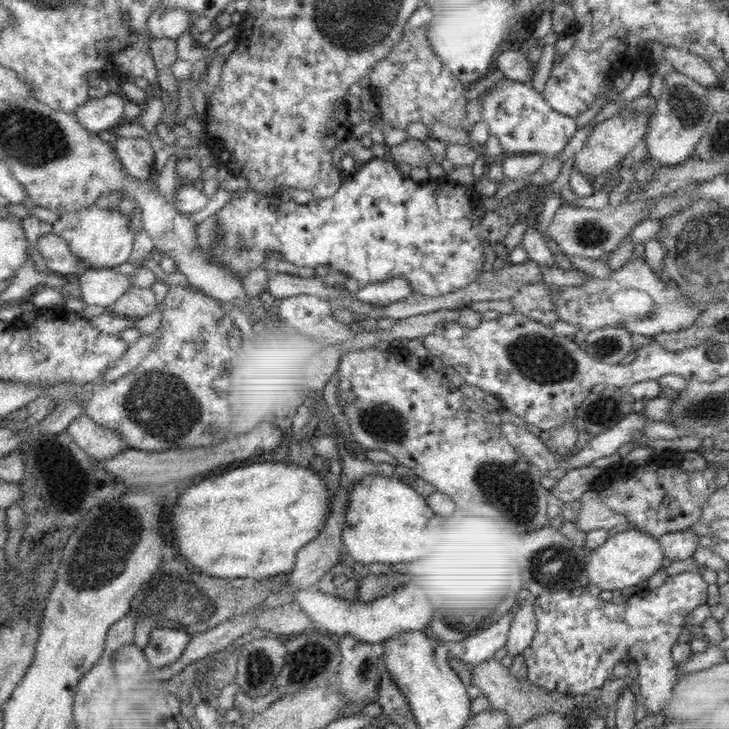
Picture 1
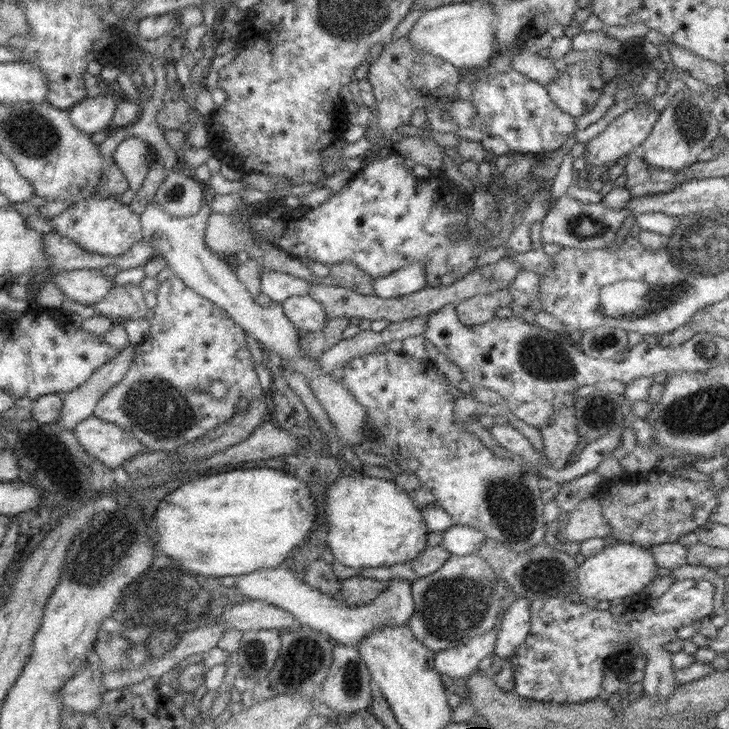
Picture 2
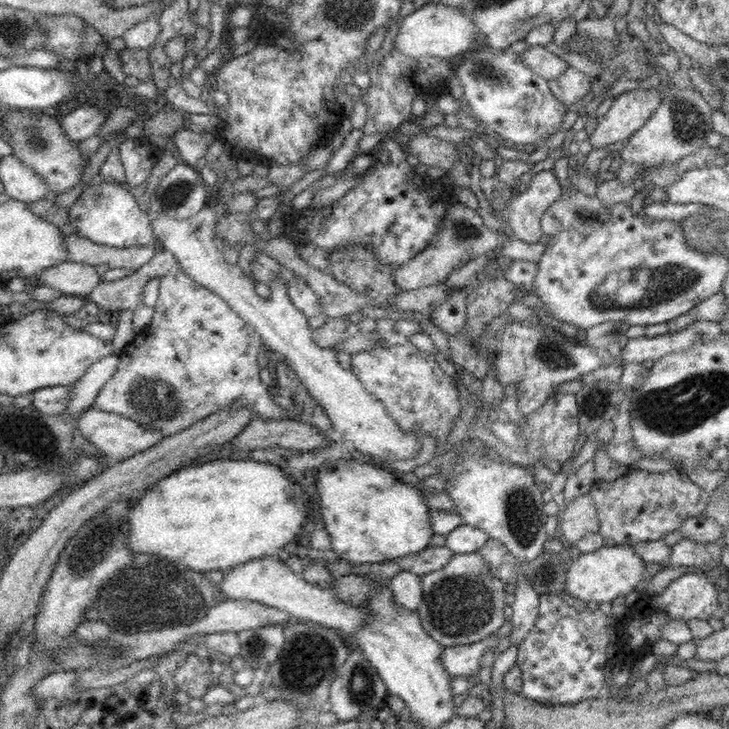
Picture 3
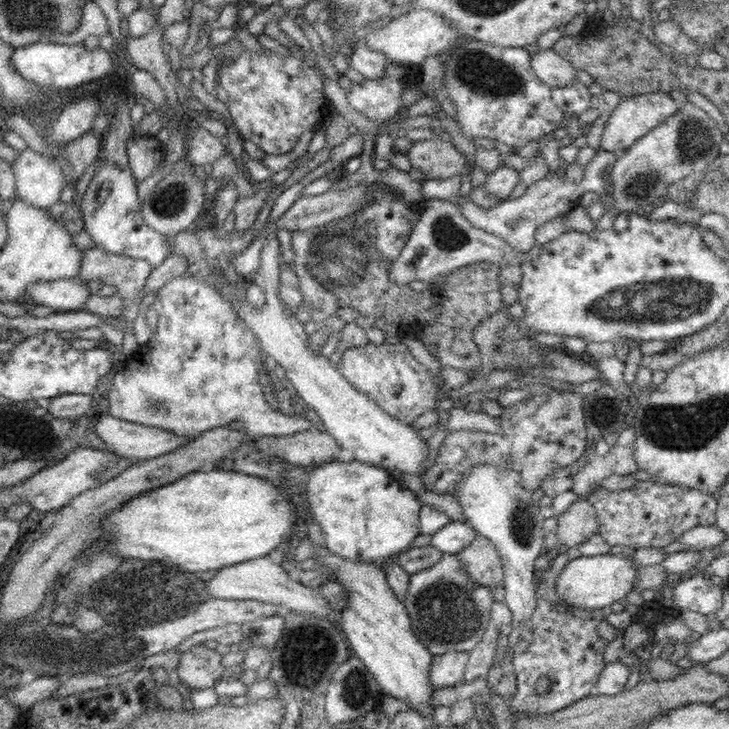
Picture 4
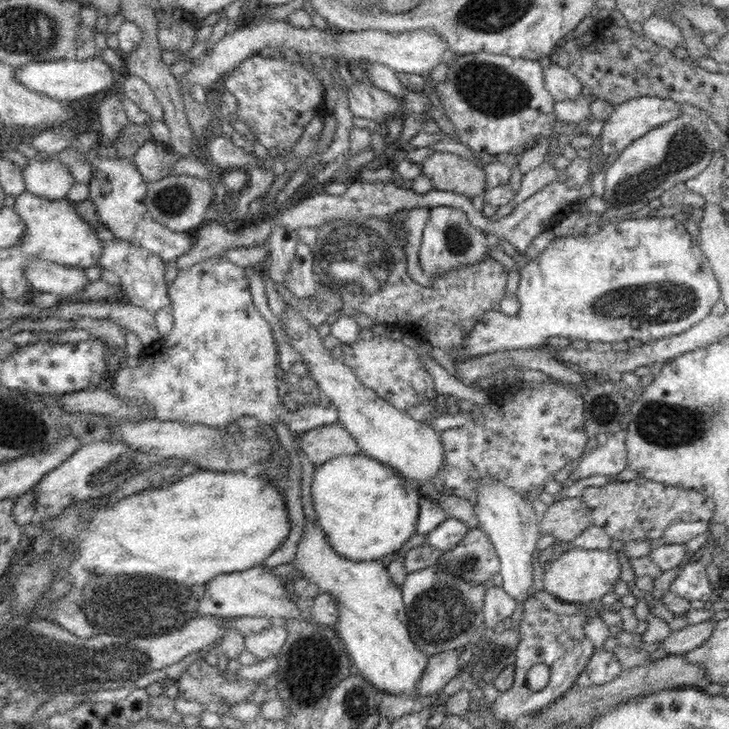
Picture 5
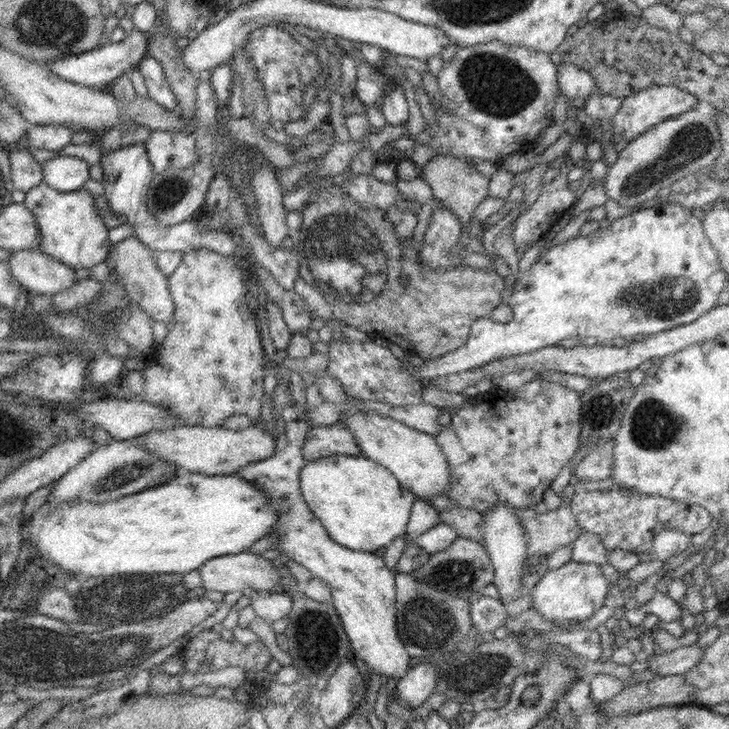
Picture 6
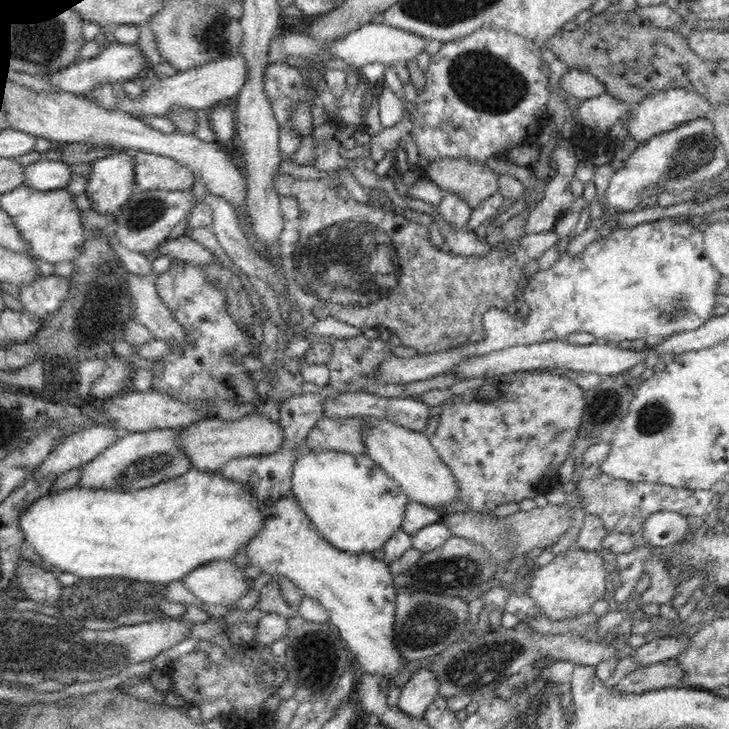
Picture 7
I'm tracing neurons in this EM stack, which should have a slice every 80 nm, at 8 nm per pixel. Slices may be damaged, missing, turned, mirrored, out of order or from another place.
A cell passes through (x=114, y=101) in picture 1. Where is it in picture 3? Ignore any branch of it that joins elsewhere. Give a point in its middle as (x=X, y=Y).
(x=82, y=124)

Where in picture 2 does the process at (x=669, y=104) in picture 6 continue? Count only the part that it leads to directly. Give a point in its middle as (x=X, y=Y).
(x=629, y=131)

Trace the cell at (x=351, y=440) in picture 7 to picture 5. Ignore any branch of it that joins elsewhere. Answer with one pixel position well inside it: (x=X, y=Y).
(x=320, y=445)

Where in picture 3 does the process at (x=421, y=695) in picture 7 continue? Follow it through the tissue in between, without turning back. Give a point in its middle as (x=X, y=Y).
(x=464, y=661)

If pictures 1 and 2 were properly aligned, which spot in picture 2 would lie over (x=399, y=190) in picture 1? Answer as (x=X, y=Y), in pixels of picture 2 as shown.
(x=402, y=185)

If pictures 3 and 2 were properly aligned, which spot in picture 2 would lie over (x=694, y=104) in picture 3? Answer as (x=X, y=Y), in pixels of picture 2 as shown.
(x=698, y=116)

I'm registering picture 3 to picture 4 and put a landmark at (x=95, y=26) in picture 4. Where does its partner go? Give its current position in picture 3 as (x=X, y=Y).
(x=88, y=45)

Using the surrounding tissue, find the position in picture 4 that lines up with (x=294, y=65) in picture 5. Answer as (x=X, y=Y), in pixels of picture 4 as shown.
(x=292, y=65)

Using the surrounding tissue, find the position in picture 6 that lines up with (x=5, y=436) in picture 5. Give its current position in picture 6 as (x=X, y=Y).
(x=2, y=450)

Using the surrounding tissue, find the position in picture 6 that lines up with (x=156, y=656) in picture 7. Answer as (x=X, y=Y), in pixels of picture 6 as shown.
(x=166, y=644)

